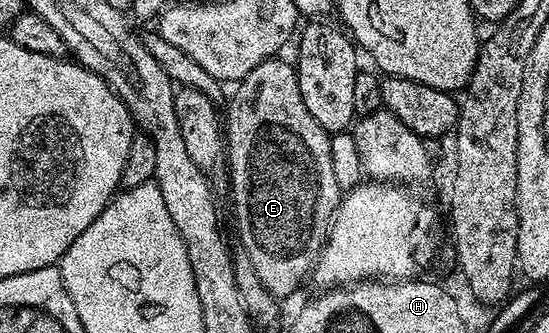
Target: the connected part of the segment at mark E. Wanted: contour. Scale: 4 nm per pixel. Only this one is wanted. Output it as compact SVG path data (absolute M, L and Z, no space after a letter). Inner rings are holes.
M268 59L261 62L257 67L249 71L247 77L238 82L235 94L231 93L229 104L225 109L225 148L229 162L229 197L235 200L235 225L239 228L238 244L245 250L257 271L261 283L276 299L291 297L303 285L303 280L312 276L315 262L319 260L319 253L323 244L327 241L327 235L331 228L331 219L339 207L341 191L337 187L337 179L333 176L333 155L331 154L331 139L329 134L322 129L309 115L309 107L305 107L305 99L301 99L301 87L299 86L299 75L294 64L280 59Z

